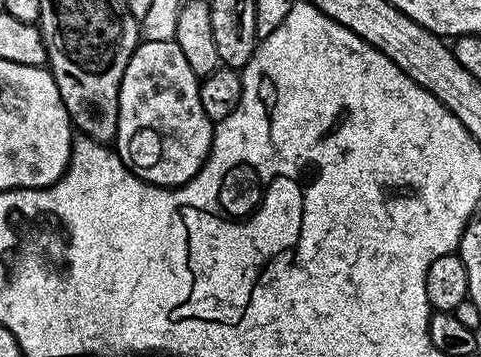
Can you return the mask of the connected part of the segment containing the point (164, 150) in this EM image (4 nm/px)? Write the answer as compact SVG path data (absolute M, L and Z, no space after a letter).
M143 40L133 52L121 80L119 123L113 146L119 159L141 180L151 182L154 186L183 186L202 168L211 151L213 124L209 116L205 116L205 108L201 108L200 81L173 40Z

